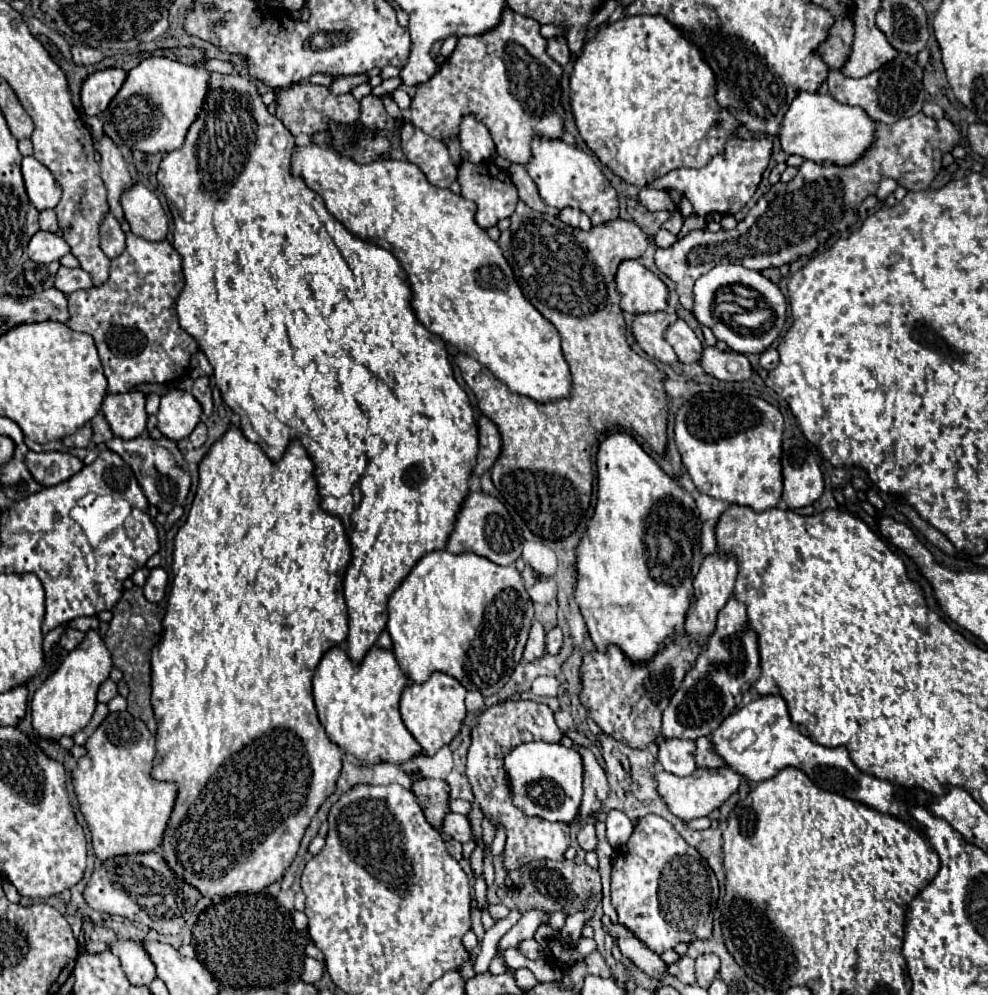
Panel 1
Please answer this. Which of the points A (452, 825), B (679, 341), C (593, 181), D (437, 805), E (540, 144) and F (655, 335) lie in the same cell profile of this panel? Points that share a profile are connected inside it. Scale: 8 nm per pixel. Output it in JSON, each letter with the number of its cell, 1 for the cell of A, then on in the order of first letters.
{"A":1,"B":2,"C":3,"D":4,"E":3,"F":5}

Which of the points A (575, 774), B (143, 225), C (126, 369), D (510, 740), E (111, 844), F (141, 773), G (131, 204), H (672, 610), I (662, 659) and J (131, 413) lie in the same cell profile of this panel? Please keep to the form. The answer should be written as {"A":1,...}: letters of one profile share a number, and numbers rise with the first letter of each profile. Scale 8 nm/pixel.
{"A":1,"B":2,"C":3,"D":4,"E":5,"F":5,"G":2,"H":6,"I":7,"J":8}

